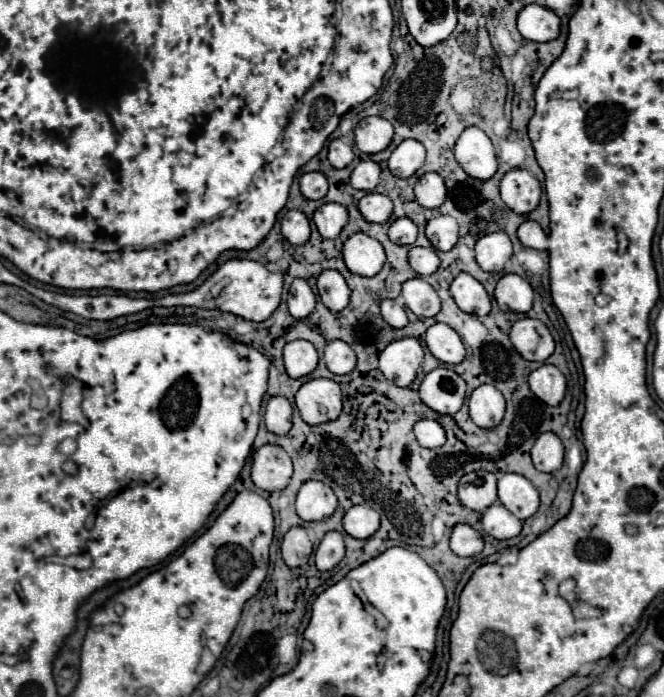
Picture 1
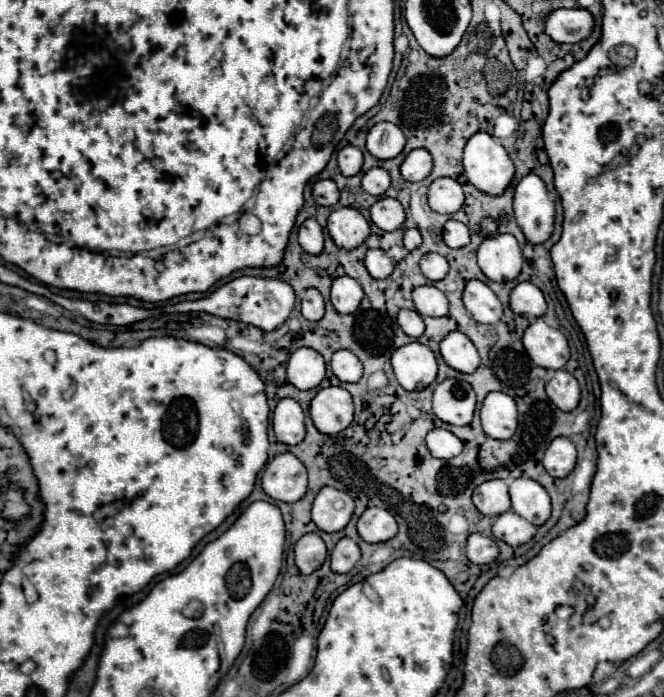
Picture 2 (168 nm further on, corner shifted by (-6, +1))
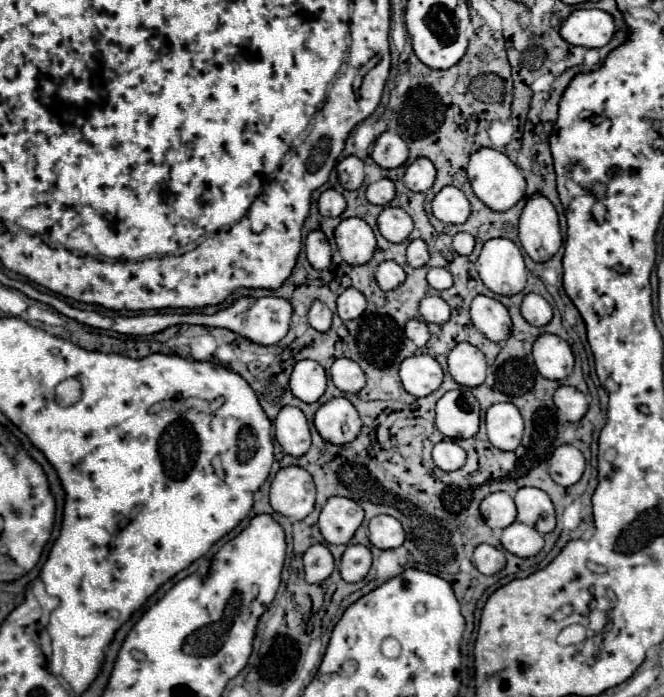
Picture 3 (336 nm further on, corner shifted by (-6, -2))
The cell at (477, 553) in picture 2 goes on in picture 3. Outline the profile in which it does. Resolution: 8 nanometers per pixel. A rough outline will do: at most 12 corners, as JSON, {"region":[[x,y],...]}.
{"region":[[479,544],[473,564],[481,574],[505,566],[505,554],[491,544]]}

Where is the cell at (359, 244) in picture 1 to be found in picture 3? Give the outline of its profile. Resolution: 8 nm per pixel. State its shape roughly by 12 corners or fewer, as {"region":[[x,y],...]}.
{"region":[[381,262],[375,280],[383,290],[397,288],[405,272],[397,262]]}

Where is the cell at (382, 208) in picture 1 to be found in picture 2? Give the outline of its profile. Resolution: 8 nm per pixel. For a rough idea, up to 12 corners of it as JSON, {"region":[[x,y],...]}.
{"region":[[381,197],[371,207],[371,221],[395,231],[405,221],[397,199]]}

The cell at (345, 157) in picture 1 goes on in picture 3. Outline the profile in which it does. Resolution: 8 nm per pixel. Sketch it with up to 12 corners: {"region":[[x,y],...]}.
{"region":[[357,156],[337,164],[339,182],[345,190],[363,184],[365,164]]}

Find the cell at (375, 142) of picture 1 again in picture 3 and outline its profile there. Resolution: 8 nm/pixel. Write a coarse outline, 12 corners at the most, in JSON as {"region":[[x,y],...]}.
{"region":[[383,132],[371,150],[381,168],[407,160],[407,144],[395,132]]}

